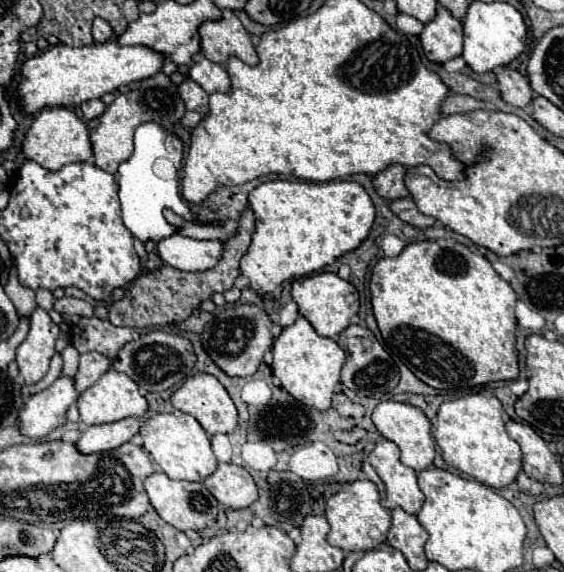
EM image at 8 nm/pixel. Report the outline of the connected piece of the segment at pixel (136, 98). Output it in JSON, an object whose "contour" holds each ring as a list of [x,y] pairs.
{"contour":[[[156,73],[154,77],[144,79],[140,83],[140,89],[130,91],[126,95],[118,95],[114,99],[114,103],[108,105],[100,117],[86,123],[96,165],[100,169],[116,175],[122,159],[128,159],[132,155],[132,149],[134,149],[132,137],[134,137],[134,129],[138,125],[144,125],[146,121],[158,121],[158,125],[162,125],[164,129],[172,129],[174,123],[180,121],[184,113],[186,113],[186,107],[178,95],[178,87],[170,81],[168,75]]]}

